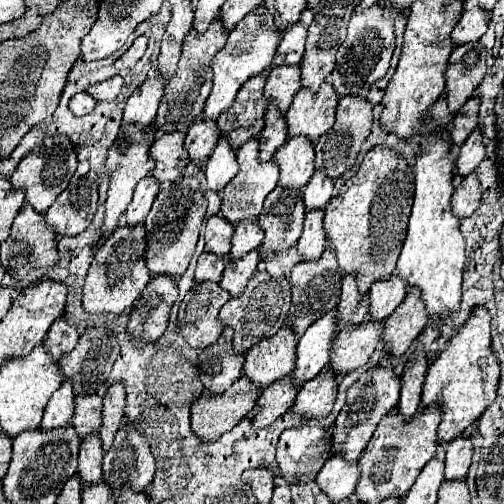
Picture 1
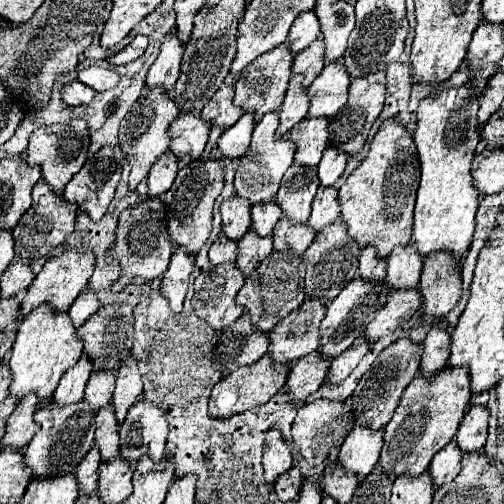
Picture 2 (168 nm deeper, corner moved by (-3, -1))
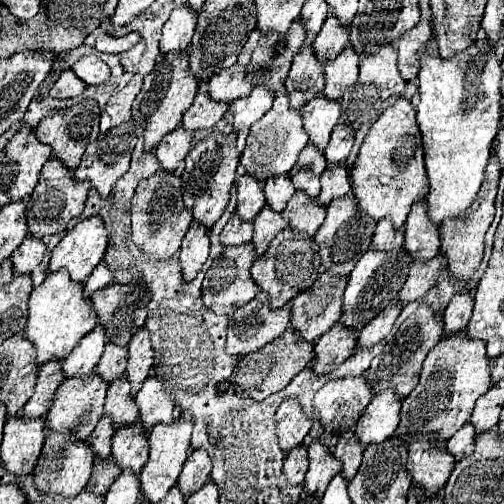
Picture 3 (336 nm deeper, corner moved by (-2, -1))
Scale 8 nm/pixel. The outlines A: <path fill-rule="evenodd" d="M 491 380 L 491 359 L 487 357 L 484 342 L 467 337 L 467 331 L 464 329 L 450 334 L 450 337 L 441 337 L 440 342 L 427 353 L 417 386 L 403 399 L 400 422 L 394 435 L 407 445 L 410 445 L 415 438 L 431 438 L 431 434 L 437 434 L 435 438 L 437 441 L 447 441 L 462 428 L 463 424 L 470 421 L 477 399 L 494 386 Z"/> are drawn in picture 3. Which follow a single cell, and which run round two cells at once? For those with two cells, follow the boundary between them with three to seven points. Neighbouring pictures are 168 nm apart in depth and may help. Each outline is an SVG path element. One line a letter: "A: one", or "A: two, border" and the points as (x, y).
A: one

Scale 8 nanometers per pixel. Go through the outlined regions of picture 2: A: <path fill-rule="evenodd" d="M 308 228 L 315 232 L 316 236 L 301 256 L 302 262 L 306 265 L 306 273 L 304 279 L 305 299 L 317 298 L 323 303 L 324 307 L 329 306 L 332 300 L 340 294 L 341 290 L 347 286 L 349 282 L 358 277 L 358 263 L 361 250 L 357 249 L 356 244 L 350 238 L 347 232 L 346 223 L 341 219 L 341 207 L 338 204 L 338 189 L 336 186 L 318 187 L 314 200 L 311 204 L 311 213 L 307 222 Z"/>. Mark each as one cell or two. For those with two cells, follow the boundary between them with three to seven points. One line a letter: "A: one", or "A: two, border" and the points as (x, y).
A: two, border (340, 219), (338, 218), (325, 226), (316, 235)

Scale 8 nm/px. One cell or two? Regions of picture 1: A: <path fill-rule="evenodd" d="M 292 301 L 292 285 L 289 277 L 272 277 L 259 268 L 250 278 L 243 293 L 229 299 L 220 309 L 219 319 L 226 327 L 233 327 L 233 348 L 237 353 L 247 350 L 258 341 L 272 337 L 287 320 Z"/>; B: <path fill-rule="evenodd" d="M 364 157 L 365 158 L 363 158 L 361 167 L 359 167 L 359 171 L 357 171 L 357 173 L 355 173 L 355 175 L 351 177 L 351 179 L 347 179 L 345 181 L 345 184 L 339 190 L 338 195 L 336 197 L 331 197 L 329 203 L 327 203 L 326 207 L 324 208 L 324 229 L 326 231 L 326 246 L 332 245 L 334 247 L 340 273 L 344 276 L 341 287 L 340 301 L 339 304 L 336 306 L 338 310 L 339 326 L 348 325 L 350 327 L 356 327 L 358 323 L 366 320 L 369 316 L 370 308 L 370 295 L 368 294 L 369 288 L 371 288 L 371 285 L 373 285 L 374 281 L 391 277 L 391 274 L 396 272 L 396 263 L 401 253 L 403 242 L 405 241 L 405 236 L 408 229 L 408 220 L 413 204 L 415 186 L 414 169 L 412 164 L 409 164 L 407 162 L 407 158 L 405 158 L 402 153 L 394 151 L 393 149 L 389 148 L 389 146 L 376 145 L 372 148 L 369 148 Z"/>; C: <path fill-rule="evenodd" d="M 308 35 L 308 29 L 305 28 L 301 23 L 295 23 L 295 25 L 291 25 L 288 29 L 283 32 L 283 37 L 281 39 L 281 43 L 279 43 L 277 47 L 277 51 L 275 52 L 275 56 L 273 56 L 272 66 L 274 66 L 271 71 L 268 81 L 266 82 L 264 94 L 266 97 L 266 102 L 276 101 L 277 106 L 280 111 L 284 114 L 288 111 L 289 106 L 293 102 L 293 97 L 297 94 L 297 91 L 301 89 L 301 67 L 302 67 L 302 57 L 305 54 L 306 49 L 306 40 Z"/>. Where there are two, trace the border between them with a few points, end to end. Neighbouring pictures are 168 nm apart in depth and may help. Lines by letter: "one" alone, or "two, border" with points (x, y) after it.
A: one
B: two, border (344, 276), (347, 273), (353, 272), (356, 275), (358, 289), (362, 293), (367, 293)
C: two, border (301, 62), (287, 64), (274, 66)

